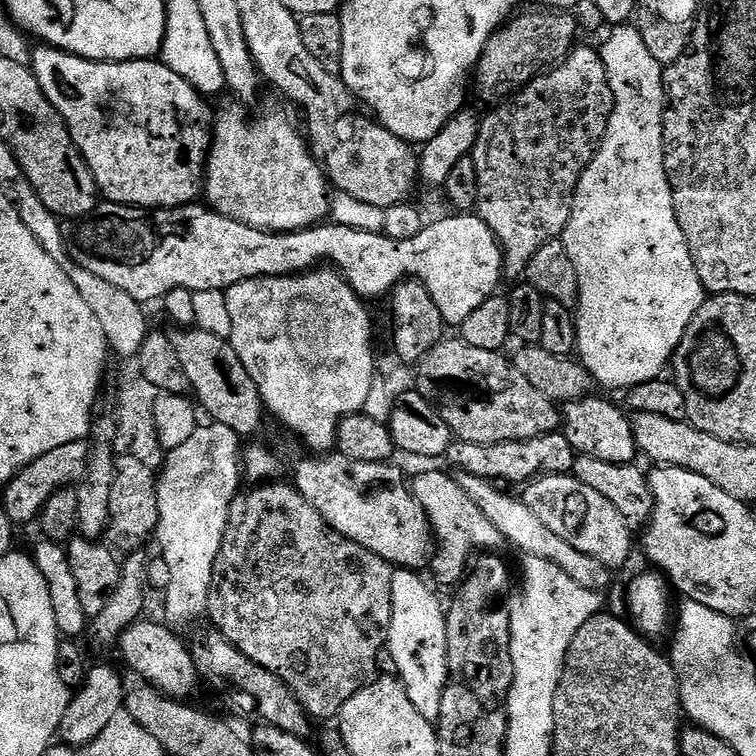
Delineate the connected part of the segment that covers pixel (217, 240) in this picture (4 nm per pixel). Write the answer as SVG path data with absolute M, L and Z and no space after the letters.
M100 202L88 216L67 221L62 231L64 248L75 264L118 286L118 290L126 290L130 298L141 302L160 302L177 290L188 294L199 294L202 290L224 292L243 280L256 280L260 276L295 276L327 262L361 298L387 297L396 285L405 280L419 280L422 286L426 286L430 298L434 298L434 306L438 306L445 325L459 326L474 314L474 310L478 310L478 306L482 306L482 302L486 302L486 298L497 295L499 288L496 287L504 280L504 251L479 214L451 215L433 224L432 221L425 223L418 238L398 242L379 232L350 230L350 226L331 222L321 222L303 232L263 232L234 218L226 218L200 202L181 208L134 208L130 204Z

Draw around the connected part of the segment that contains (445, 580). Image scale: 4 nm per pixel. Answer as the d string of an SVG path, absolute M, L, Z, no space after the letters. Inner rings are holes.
M420 472L411 477L410 487L414 498L422 506L432 527L434 555L430 561L430 573L444 588L455 589L464 579L475 554L492 554L505 547L502 534L487 520L486 514L462 490L459 479L444 472ZM472 556L472 557L471 557ZM469 559L469 560L468 560Z

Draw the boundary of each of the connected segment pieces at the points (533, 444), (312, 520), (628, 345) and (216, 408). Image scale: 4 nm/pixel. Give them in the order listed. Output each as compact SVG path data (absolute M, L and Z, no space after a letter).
M558 431L539 436L538 438L519 440L518 442L498 442L497 444L475 444L469 440L454 442L447 450L446 460L449 460L454 467L461 468L459 471L463 475L477 476L483 480L491 480L493 482L509 480L512 484L524 486L541 476L562 476L571 473L577 455L576 451L570 446L568 439L564 437L563 431Z
M257 483L249 492L241 491L232 500L226 522L226 534L222 538L222 550L218 550L218 558L214 562L206 616L207 619L212 619L211 627L221 632L238 650L242 650L246 658L258 662L258 666L270 670L270 674L277 676L298 698L298 702L313 721L328 720L331 716L333 719L339 717L342 706L346 706L346 702L350 702L350 698L354 698L354 694L358 694L358 690L377 675L375 663L378 650L382 650L387 645L392 621L394 568L382 558L378 558L378 554L370 554L370 550L358 546L358 542L350 542L350 538L338 534L338 530L328 525L326 518L322 518L322 514L318 514L318 510L314 510L314 506L310 506L310 502L306 502L306 498L302 498L300 491L291 483L280 483Z
M616 26L604 40L604 45L599 45L598 51L602 62L606 66L606 74L610 78L610 90L612 91L612 113L610 122L606 126L606 134L602 138L596 157L586 166L582 178L576 187L576 193L572 199L570 210L570 222L566 222L562 242L566 246L566 254L570 254L570 262L574 262L578 274L578 294L580 302L575 309L576 318L576 350L575 355L583 364L586 371L592 375L597 385L603 388L621 388L627 390L638 386L642 382L661 379L663 368L671 365L673 356L676 355L676 347L682 342L682 334L686 326L694 318L697 310L704 305L706 293L702 282L696 273L694 258L688 249L686 234L682 234L682 226L678 226L678 218L674 214L674 198L672 187L668 181L668 175L664 169L664 69L665 65L650 54L646 42L642 42L642 34L634 26Z
M198 326L173 331L171 338L178 359L181 360L182 367L186 369L188 387L193 393L196 391L194 400L202 409L203 415L205 412L208 415L205 417L209 421L222 426L230 426L230 430L234 430L241 438L254 435L263 426L264 420L266 421L264 403L258 394L258 386L254 386L254 378L250 378L250 374L246 374L246 366L242 366L242 358L238 358L238 350L234 350L231 339L223 340L218 338L218 334L203 332Z

